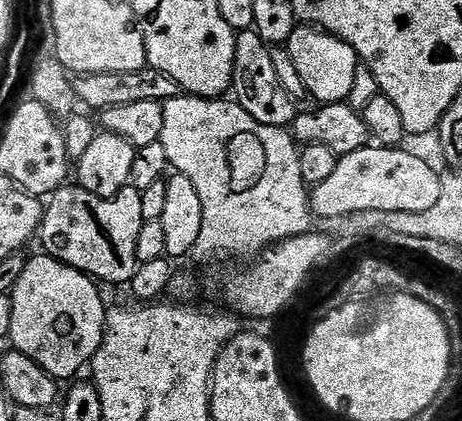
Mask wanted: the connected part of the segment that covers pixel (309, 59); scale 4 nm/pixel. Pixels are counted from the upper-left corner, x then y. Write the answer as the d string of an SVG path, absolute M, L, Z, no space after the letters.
M298 25L292 33L288 50L296 72L306 86L306 95L314 98L315 104L347 102L360 66L358 54L352 49L352 45L313 25Z

